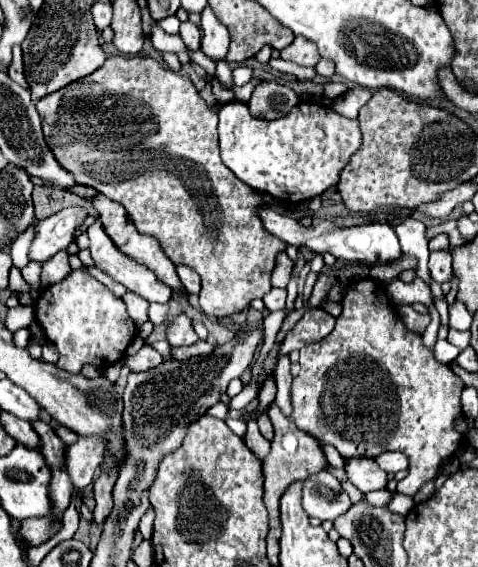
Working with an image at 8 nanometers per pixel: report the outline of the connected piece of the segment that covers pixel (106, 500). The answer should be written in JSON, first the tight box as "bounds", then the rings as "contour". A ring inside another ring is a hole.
{"bounds":[93,471,117,527],"contour":[[[103,471],[101,477],[99,477],[97,483],[95,483],[95,501],[97,501],[97,505],[95,505],[95,511],[93,511],[93,521],[95,521],[99,527],[103,527],[107,515],[111,513],[111,507],[113,507],[111,491],[113,491],[115,481],[117,481],[117,473],[115,473],[115,471],[109,473],[109,475]]]}

